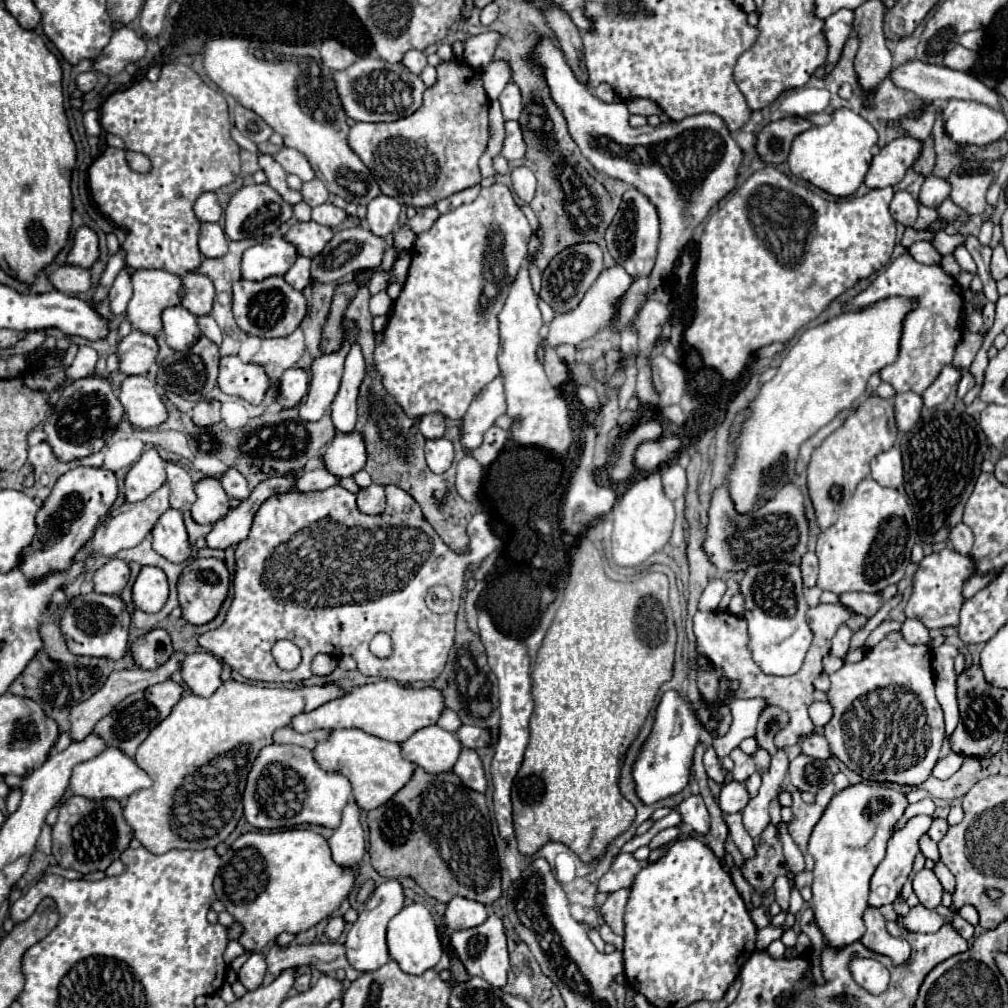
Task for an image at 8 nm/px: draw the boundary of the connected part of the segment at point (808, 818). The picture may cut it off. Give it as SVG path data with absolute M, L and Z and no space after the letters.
M827 783L819 793L817 793L817 801L813 805L807 805L803 799L801 799L801 793L795 791L791 793L793 797L793 805L791 805L791 811L793 811L793 819L787 823L787 831L791 833L793 841L797 843L797 847L801 849L803 857L805 857L805 869L807 871L813 871L813 857L807 853L807 841L809 841L809 835L813 831L813 827L817 825L817 821L821 819L823 811L827 809L831 797L835 795L835 785L833 783Z

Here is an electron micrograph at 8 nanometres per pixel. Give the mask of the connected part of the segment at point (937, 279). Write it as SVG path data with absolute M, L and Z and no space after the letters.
M905 253L893 259L883 271L879 271L865 291L843 303L843 311L867 309L867 305L873 305L875 301L895 295L915 301L917 307L913 307L903 319L903 333L899 341L897 361L883 367L879 371L879 377L881 381L889 383L897 393L903 391L923 393L937 379L939 371L945 365L951 365L953 361L953 353L961 339L961 327L963 327L961 321L963 293L959 283L951 275L943 273L941 265L923 265L917 263L909 253Z

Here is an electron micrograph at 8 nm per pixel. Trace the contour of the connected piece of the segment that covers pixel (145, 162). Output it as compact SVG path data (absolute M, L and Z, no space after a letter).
M127 153L127 161L129 161L129 165L131 165L135 171L139 171L139 173L145 173L145 171L151 169L149 159L147 159L145 155L141 155L141 153Z

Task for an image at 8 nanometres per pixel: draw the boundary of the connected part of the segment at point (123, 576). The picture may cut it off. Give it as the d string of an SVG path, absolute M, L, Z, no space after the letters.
M109 559L93 573L93 589L105 595L119 595L129 581L129 565L121 559Z

